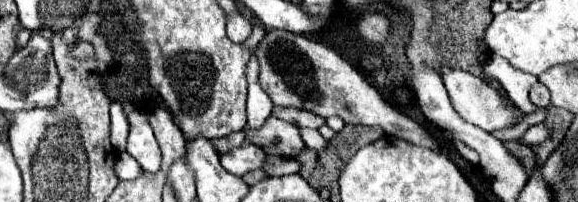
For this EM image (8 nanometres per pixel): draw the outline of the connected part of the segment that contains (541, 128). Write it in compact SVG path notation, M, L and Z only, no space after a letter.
M539 123L539 125L533 125L527 129L527 133L519 139L521 143L527 143L527 145L533 145L537 141L545 141L549 137L549 127L545 123Z

